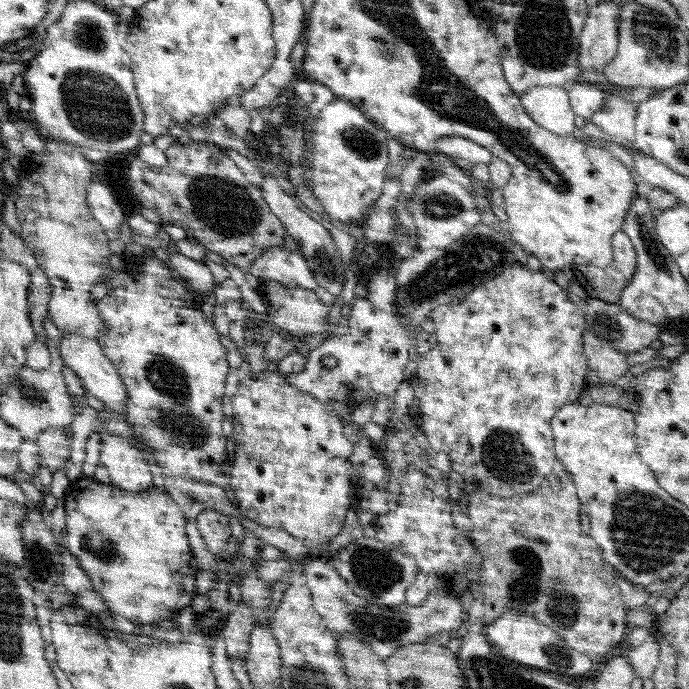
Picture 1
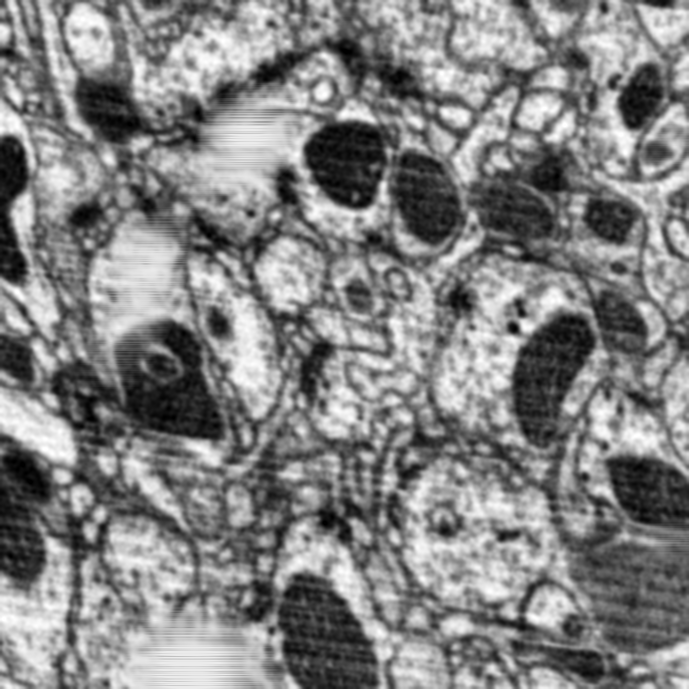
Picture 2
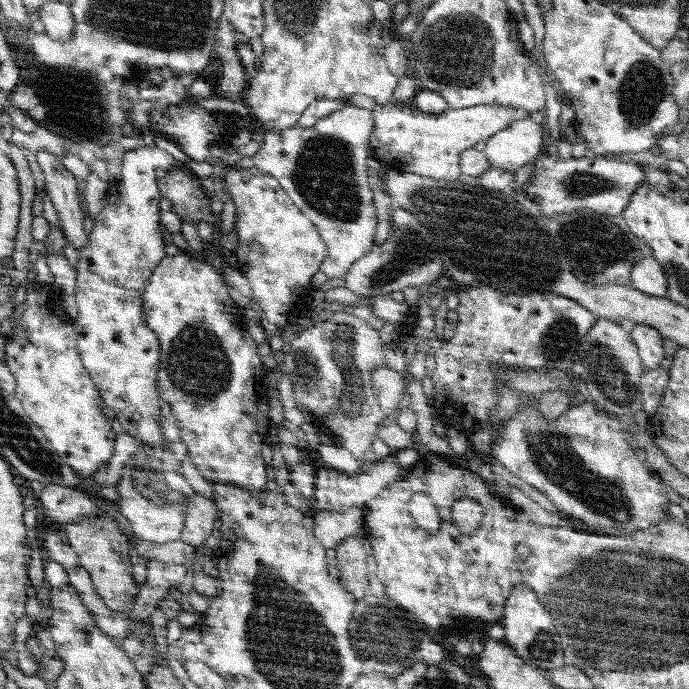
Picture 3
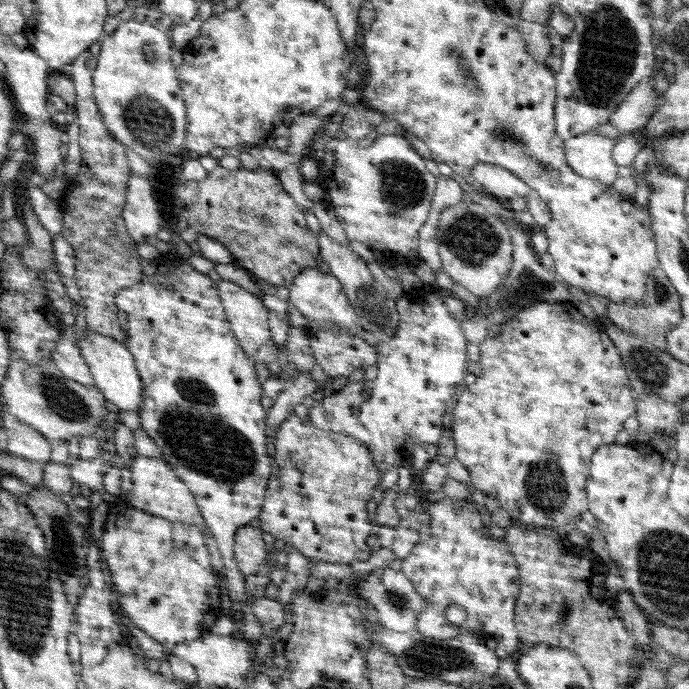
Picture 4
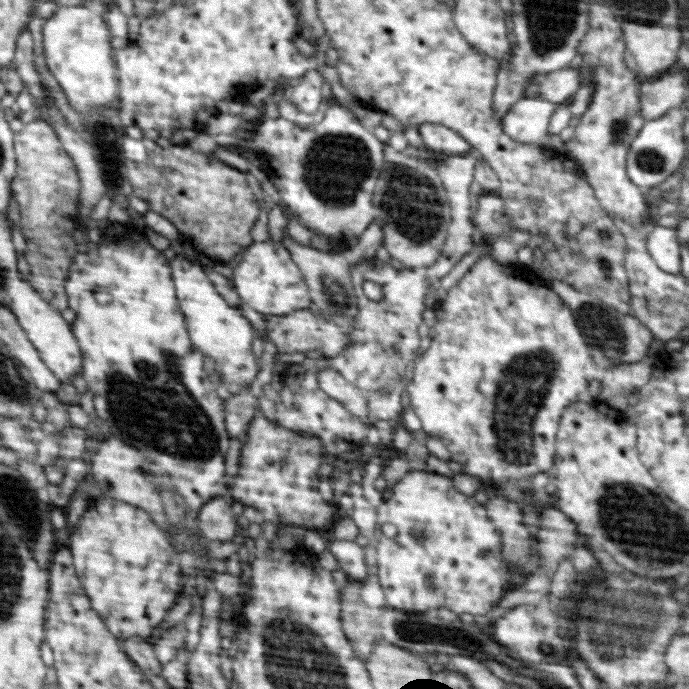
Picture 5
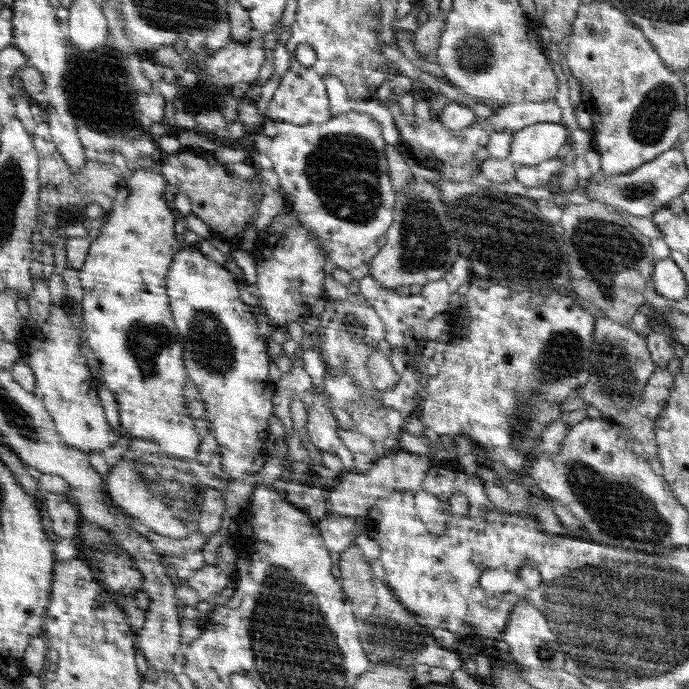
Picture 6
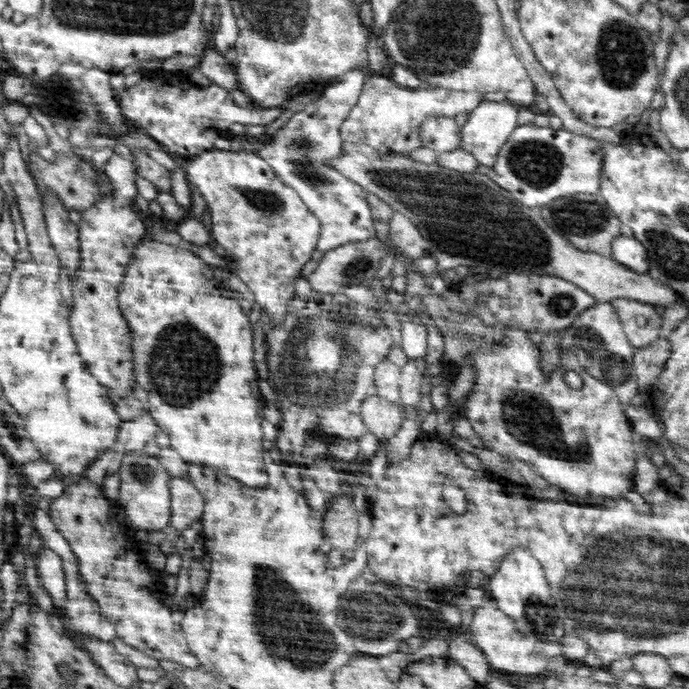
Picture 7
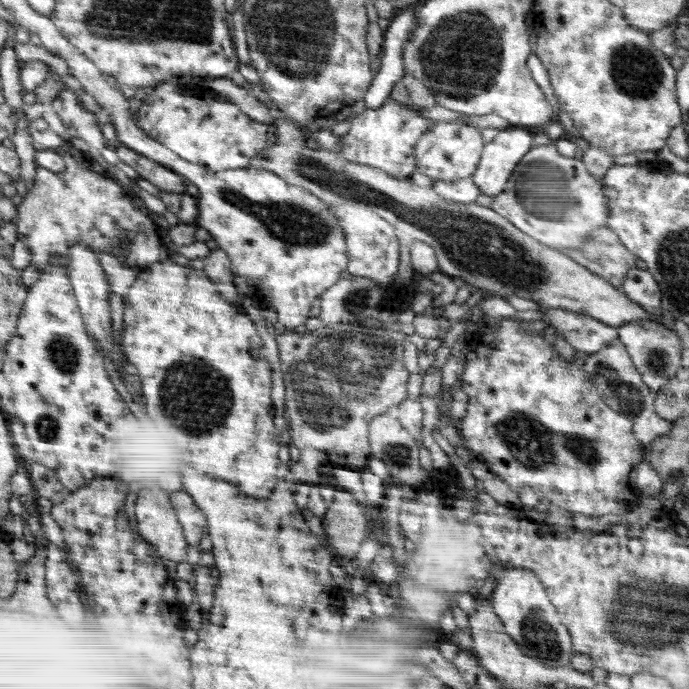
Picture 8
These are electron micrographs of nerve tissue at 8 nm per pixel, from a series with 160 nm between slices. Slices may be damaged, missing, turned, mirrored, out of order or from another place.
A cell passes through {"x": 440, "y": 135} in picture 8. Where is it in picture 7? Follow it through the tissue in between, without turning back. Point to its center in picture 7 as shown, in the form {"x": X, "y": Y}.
{"x": 441, "y": 135}

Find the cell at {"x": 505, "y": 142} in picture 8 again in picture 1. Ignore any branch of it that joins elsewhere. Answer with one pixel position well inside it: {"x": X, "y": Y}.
{"x": 549, "y": 106}

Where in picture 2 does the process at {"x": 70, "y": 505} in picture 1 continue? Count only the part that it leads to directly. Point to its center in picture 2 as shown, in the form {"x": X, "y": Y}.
{"x": 150, "y": 564}

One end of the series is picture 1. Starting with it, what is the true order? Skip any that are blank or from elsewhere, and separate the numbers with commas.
1, 4, 5, 2, 6, 3, 7, 8

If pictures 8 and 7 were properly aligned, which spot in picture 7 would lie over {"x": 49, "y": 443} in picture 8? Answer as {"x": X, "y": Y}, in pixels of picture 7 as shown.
{"x": 39, "y": 432}

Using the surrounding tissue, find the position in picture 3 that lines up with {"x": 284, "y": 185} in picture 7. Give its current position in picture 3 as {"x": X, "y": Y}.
{"x": 301, "y": 204}

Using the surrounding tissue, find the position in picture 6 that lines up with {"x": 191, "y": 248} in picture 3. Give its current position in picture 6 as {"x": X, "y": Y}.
{"x": 206, "y": 244}

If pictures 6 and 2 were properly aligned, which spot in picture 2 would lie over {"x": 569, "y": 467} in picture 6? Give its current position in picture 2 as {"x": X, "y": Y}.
{"x": 585, "y": 442}

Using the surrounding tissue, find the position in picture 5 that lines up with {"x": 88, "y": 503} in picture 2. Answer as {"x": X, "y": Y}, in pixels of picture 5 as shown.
{"x": 63, "y": 509}

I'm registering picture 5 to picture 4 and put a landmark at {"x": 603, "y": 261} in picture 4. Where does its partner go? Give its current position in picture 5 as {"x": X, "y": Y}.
{"x": 555, "y": 221}

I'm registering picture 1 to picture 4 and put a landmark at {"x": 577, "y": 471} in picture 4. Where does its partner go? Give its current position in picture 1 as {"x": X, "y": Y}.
{"x": 540, "y": 432}

